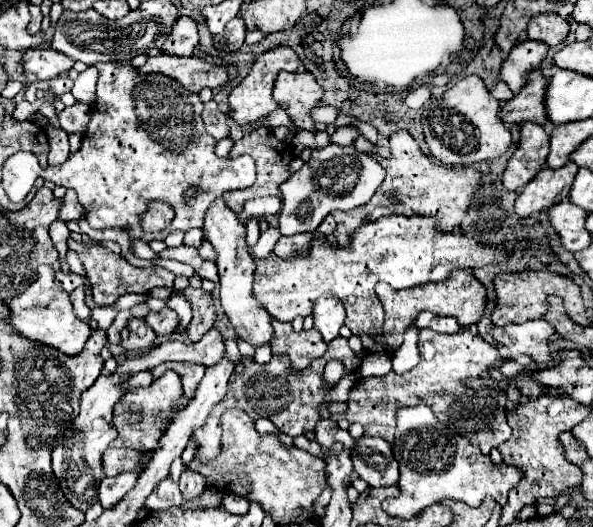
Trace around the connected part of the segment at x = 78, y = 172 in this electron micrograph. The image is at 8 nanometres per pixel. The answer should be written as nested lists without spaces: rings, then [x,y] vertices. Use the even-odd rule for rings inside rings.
[[[99,62],[95,68],[99,70],[99,80],[91,120],[81,140],[81,148],[63,164],[43,170],[45,180],[55,182],[57,186],[73,188],[77,192],[79,202],[85,208],[85,220],[91,228],[121,228],[129,234],[131,244],[139,238],[145,242],[165,240],[173,230],[187,232],[193,228],[203,228],[203,216],[217,198],[229,190],[247,188],[255,182],[255,162],[251,156],[219,158],[215,154],[217,140],[211,140],[211,136],[205,132],[201,120],[203,102],[199,100],[199,94],[183,90],[177,80],[171,80],[163,74],[139,76],[131,62]],[[189,188],[197,188],[199,192],[187,196]],[[151,198],[169,202],[175,208],[173,222],[159,234],[145,234],[137,222],[139,214],[145,210],[145,202]]]

